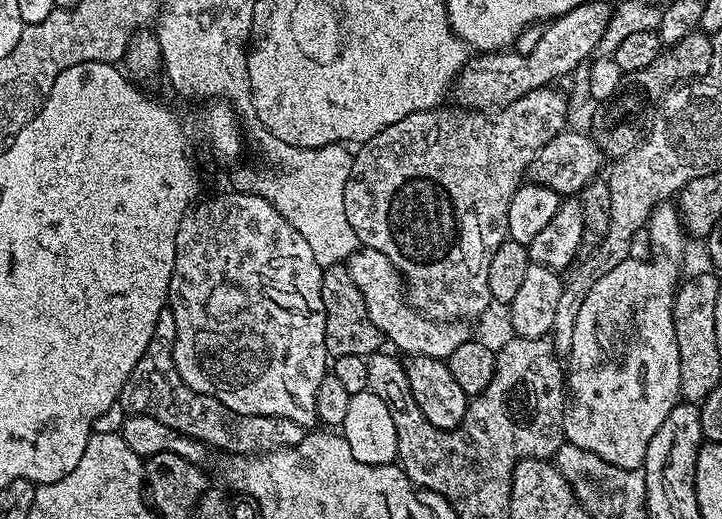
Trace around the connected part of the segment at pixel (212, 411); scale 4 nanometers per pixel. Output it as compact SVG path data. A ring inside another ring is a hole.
M165 306L162 314L158 314L158 322L154 326L154 334L150 338L150 343L146 345L146 351L142 353L142 358L134 366L126 386L122 390L119 403L124 404L125 413L133 416L149 416L158 418L166 426L170 426L174 431L179 432L181 436L188 436L192 440L198 440L209 449L217 448L223 454L234 456L254 456L261 452L273 452L279 448L289 448L298 442L306 434L306 429L298 426L298 422L290 422L290 418L278 418L277 416L255 416L254 414L238 414L222 402L218 402L214 396L198 394L182 382L178 370L174 366L174 338L176 337L176 323L171 308Z

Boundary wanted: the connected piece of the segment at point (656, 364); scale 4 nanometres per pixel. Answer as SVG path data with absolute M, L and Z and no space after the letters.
M675 203L657 204L646 225L647 236L649 242L652 243L652 260L629 258L622 261L618 266L614 266L614 270L610 270L610 274L606 274L598 282L594 282L590 294L586 294L586 302L582 302L582 310L578 310L578 322L574 322L574 346L566 360L566 388L570 393L570 407L564 414L565 441L582 450L590 450L594 454L598 454L598 458L606 458L606 462L610 462L614 466L635 469L639 469L643 465L646 458L646 446L650 442L650 438L654 438L654 434L658 434L658 426L662 426L662 422L666 422L666 414L670 414L673 404L681 399L680 359L678 358L678 342L674 334L674 314L672 311L676 301L676 290L682 280L680 263L684 260L686 233Z

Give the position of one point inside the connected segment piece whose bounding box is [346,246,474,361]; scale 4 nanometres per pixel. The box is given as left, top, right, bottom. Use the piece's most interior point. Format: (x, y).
(383, 289)

